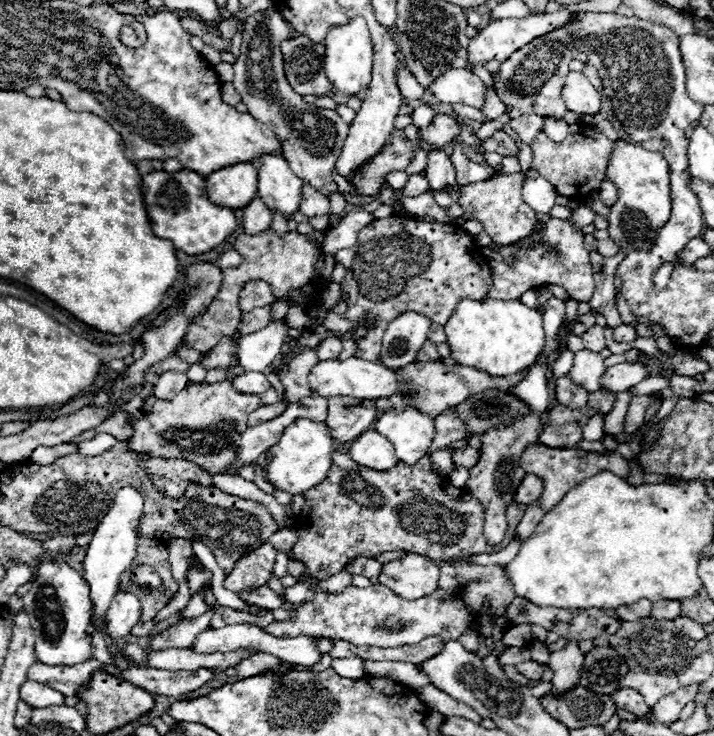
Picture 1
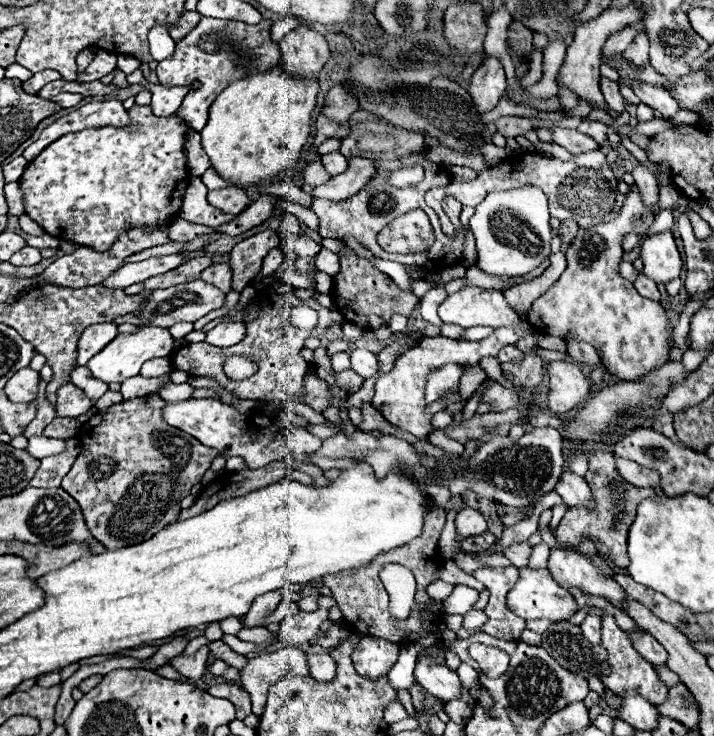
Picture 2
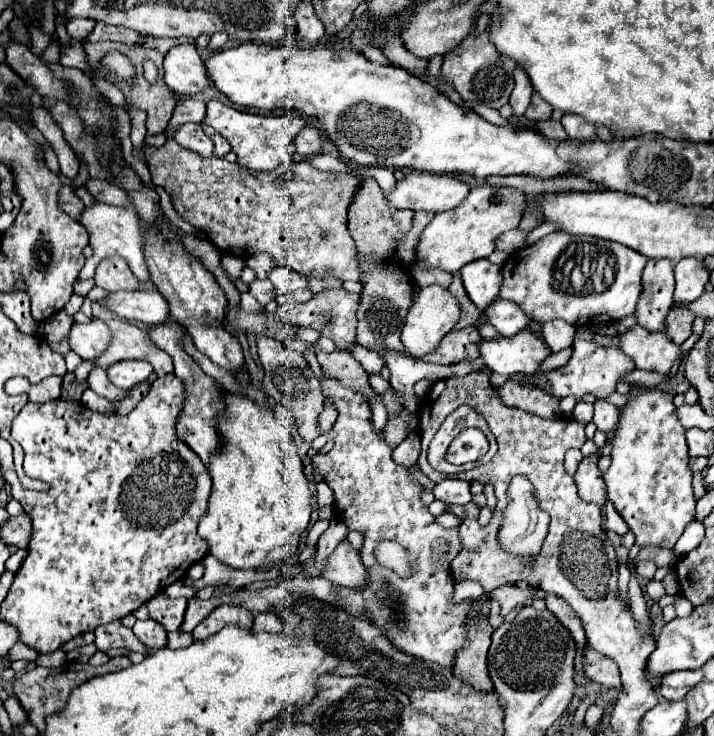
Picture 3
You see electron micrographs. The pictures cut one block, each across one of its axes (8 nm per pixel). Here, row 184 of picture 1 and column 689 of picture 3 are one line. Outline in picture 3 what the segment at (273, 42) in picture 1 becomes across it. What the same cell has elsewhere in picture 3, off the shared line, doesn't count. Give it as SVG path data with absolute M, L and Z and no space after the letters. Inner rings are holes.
M686 306L670 310L666 318L666 336L672 338L672 342L682 344L692 334L692 322L694 314Z

